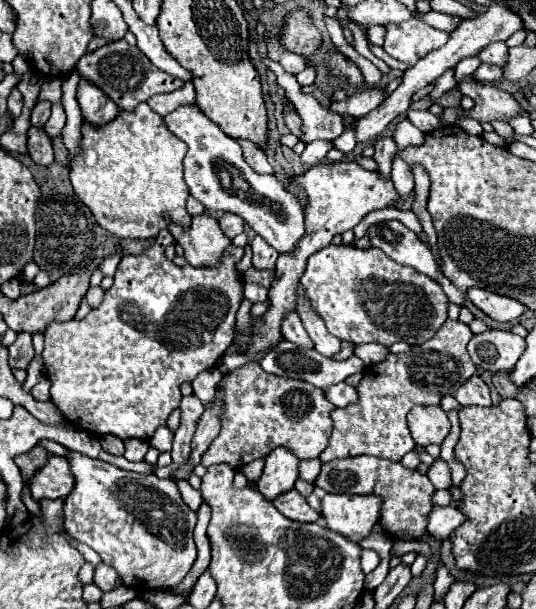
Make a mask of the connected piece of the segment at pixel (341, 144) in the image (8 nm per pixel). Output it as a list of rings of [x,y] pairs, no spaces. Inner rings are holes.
[[[354,120],[350,126],[346,126],[346,132],[340,136],[340,138],[336,138],[332,144],[334,144],[334,148],[338,148],[340,152],[350,152],[354,146],[356,146],[356,124],[358,124],[358,120]]]

